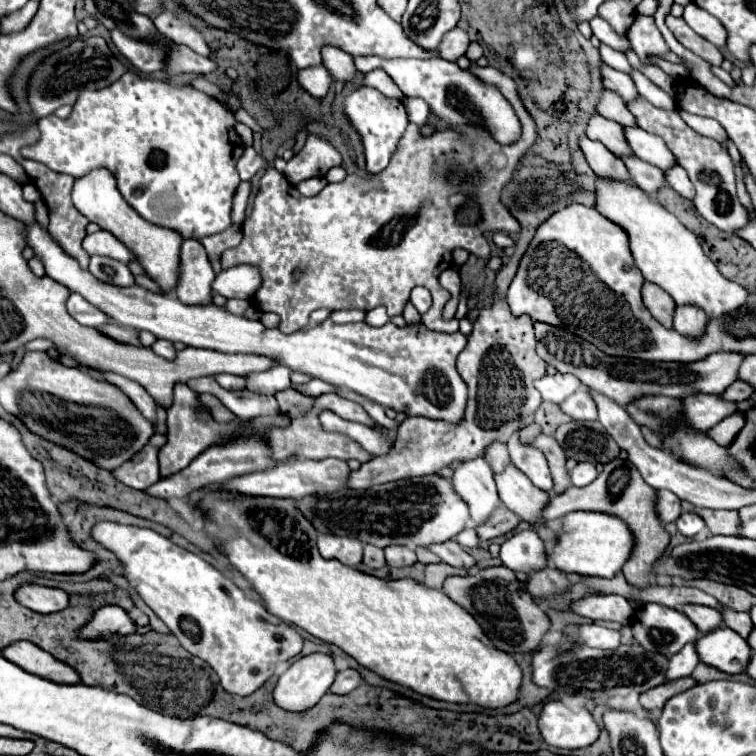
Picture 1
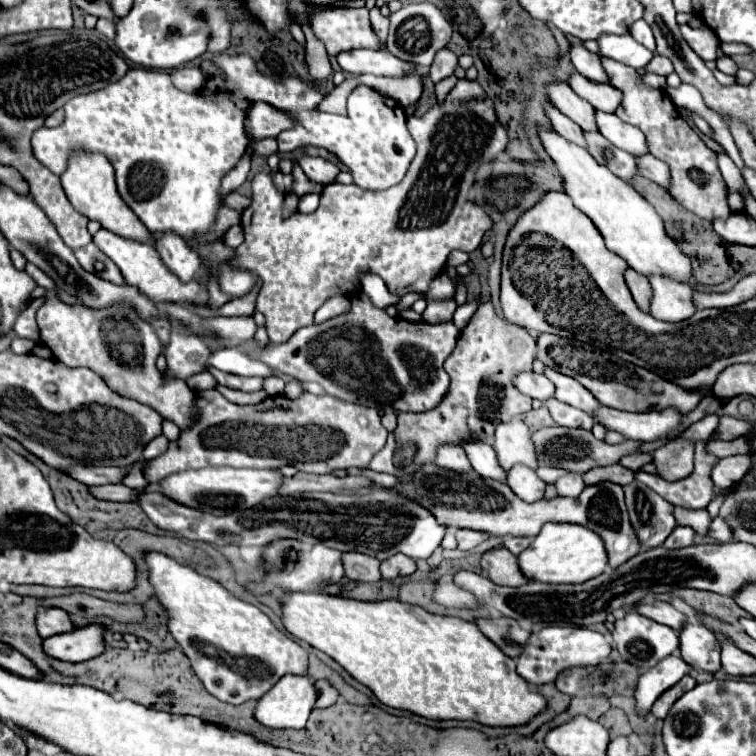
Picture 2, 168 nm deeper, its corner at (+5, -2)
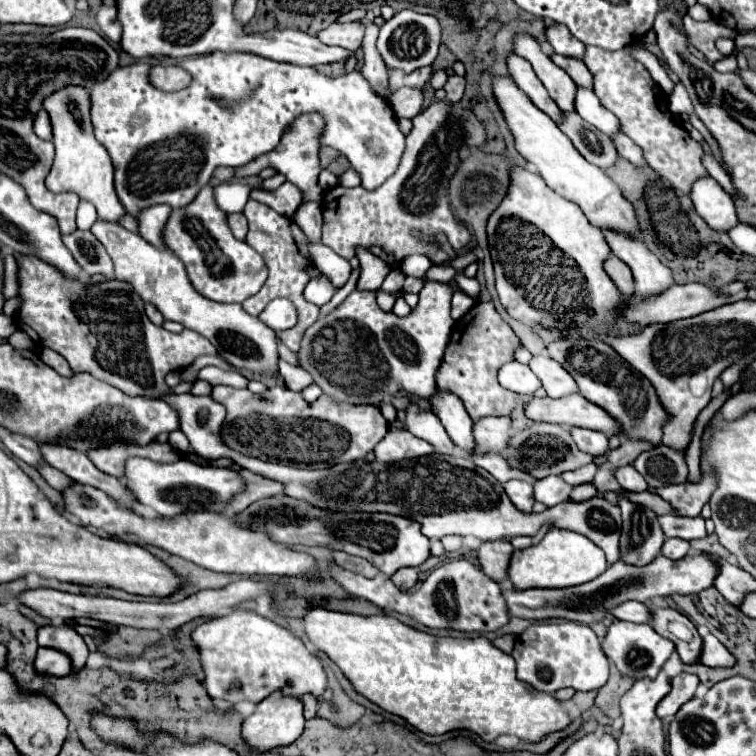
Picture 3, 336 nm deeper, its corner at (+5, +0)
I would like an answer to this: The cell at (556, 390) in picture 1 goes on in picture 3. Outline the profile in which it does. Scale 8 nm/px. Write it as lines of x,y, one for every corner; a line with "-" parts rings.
519,361
505,363
499,369
499,383
505,389
511,389
519,395
533,395
541,387
539,377
527,365
523,365

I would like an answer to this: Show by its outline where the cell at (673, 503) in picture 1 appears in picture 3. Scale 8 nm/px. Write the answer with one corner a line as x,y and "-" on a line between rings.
625,491
625,495
617,495
619,499
619,507
623,511
623,531
621,531
621,561
629,563
629,565
647,565
647,561
651,561
651,557
657,557
661,553
661,545
665,541
665,533
659,525
659,519
657,515
639,505
639,503
633,503
629,497
627,497
629,491

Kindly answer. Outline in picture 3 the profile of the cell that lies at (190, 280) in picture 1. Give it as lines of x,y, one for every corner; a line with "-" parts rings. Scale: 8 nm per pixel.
155,205
151,209
145,209
137,219
139,221
139,235
157,249
169,249
163,243
163,231
169,221
169,215
171,215
169,205

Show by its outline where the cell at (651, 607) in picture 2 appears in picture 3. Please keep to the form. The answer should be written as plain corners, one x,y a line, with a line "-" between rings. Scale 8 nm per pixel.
625,601
617,609
613,609
611,615
615,615
621,621
633,621
633,623
651,623
653,619
649,605
639,601

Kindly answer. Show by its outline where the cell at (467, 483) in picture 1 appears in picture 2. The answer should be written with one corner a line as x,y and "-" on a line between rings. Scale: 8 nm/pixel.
439,445
437,449
437,459
435,463
443,469
451,469
451,471
471,471
471,463
465,455
465,451
461,449
461,445

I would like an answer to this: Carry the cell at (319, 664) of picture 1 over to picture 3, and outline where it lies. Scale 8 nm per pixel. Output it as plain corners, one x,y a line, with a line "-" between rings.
271,693
267,699
257,703
255,713
251,713
243,721
243,737
257,751
271,751
279,745
289,745
303,733
305,717
303,717
303,701
301,697
291,697
285,693

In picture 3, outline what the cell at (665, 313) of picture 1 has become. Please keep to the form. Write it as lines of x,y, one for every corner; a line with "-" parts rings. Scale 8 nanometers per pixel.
615,255
605,261
605,271
613,277
613,283
617,285
619,291
623,291
625,295
635,293
635,279
633,279
631,269
623,261
619,261

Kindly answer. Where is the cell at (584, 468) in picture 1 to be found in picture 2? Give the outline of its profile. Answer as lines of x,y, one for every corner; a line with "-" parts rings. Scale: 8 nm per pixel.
567,473
555,481
555,491
559,497
577,497
585,489
583,475

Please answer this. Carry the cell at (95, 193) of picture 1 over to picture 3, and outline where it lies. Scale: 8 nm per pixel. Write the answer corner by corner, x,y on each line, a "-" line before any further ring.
61,89
43,101
53,125
53,143
55,143
55,163
47,175
47,187
55,193
75,193
79,199
95,205
99,219
119,223
127,213
119,203
113,185
113,163
107,149
95,139
93,125
89,119
89,103
85,89

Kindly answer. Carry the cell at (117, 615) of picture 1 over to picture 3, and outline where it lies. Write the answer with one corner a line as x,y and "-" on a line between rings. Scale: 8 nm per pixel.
39,647
37,659
35,659
35,669
39,673
51,673
57,677
63,677
71,673
71,657
59,649
49,649
49,647

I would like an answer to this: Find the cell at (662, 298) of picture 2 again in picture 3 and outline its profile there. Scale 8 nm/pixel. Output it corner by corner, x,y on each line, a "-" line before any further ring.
603,231
611,251
625,261
635,277
635,297
647,299
655,297
675,285
673,273
663,265
641,241
635,241
627,235
615,231

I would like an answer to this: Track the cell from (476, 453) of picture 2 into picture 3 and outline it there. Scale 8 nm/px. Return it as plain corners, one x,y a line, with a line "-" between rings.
437,391
435,397
429,399
429,403
433,407
433,413
441,419
451,441
461,451
473,455
477,451
477,443
473,437
473,421
465,411
463,403
453,393
445,393
445,391

